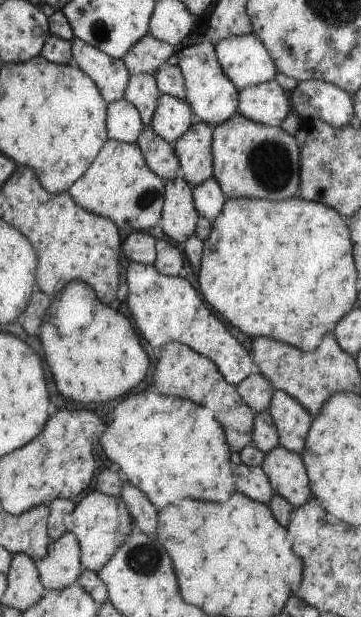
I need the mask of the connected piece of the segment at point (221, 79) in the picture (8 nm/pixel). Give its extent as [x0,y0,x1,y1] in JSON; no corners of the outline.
[173,38,239,127]

